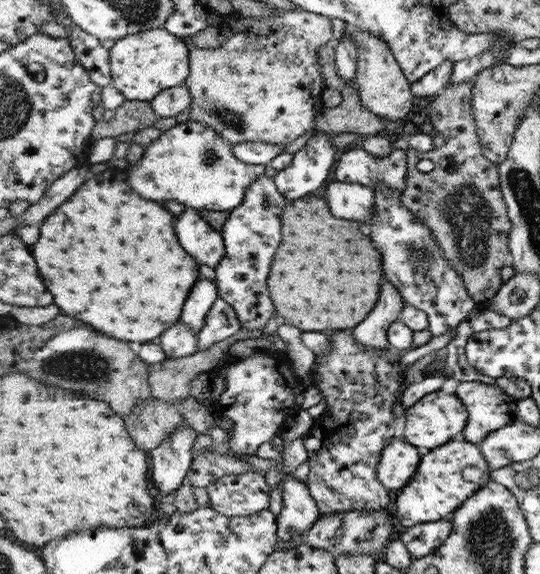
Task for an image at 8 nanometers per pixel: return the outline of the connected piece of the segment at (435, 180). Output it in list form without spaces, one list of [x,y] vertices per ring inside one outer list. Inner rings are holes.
[[[473,80],[462,84],[447,84],[439,93],[432,96],[434,101],[428,106],[427,115],[438,130],[448,140],[441,147],[430,152],[416,150],[407,151],[407,180],[406,187],[401,194],[404,208],[407,208],[422,224],[431,230],[434,239],[440,246],[448,263],[460,274],[476,304],[485,304],[499,292],[503,285],[500,279],[501,270],[508,264],[510,240],[513,222],[504,200],[500,163],[488,160],[483,155],[482,145],[479,143],[478,122],[472,109]]]

